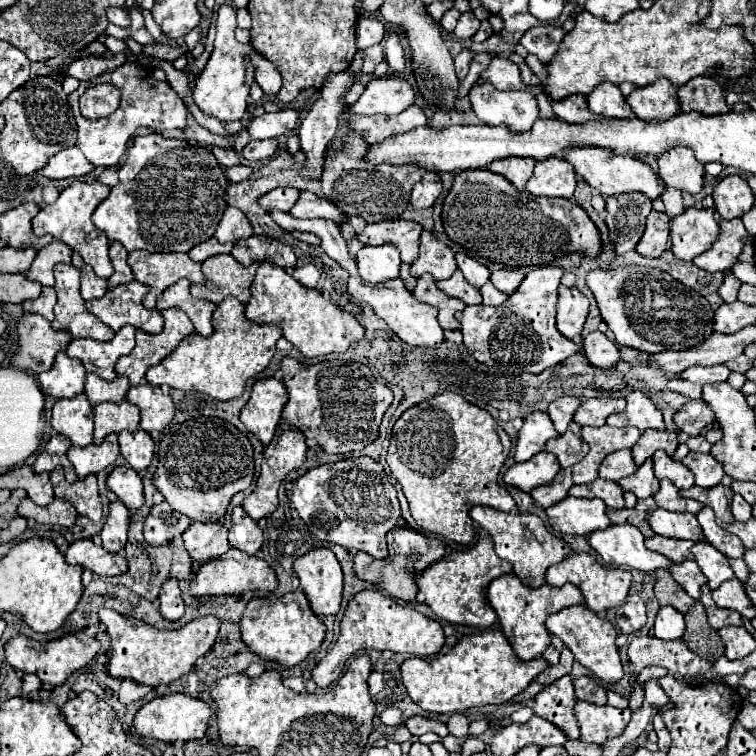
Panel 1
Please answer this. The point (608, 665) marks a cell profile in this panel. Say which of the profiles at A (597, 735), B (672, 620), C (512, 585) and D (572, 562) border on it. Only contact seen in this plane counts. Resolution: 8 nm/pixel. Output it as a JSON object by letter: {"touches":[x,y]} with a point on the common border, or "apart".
{"A":"apart","B":"apart","C":{"touches":[556,612]},"D":{"touches":[589,608]}}

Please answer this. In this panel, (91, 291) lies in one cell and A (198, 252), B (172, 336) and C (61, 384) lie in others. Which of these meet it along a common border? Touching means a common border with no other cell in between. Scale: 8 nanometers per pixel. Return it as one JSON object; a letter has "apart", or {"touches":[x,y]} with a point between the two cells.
{"A":"apart","B":"apart","C":"apart"}

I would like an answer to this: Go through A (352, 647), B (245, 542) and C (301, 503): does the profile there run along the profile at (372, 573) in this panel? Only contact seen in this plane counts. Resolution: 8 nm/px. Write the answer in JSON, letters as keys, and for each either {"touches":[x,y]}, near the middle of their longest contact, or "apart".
{"A":{"touches":[387,593]},"B":"apart","C":{"touches":[386,544]}}

